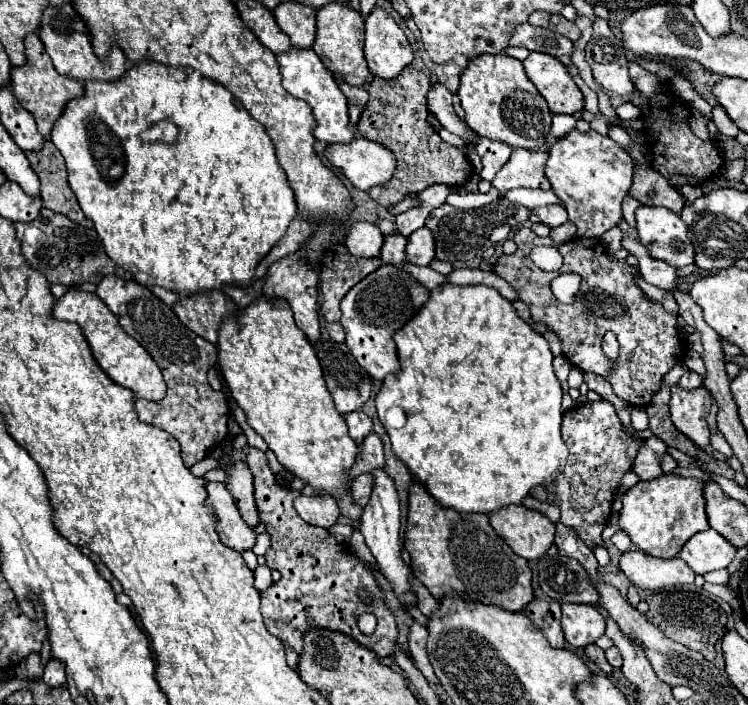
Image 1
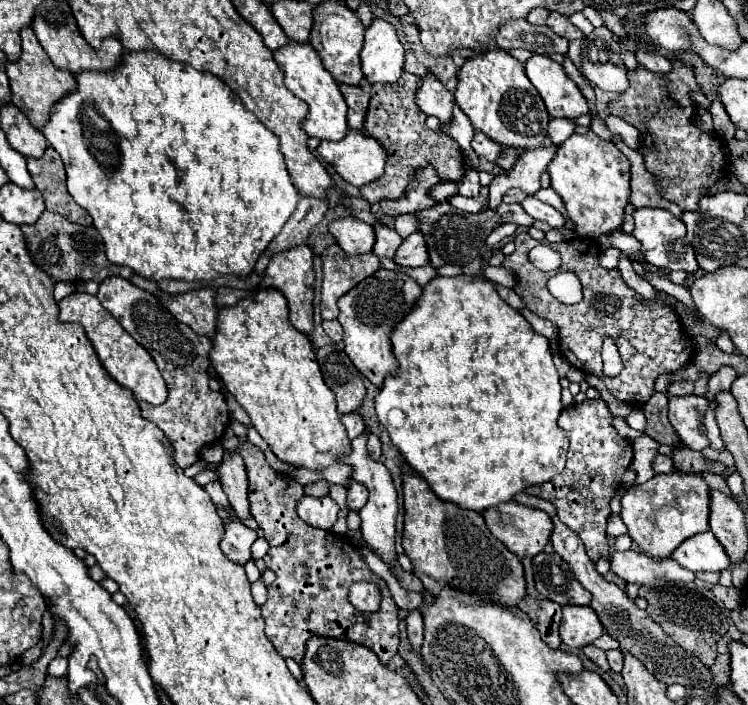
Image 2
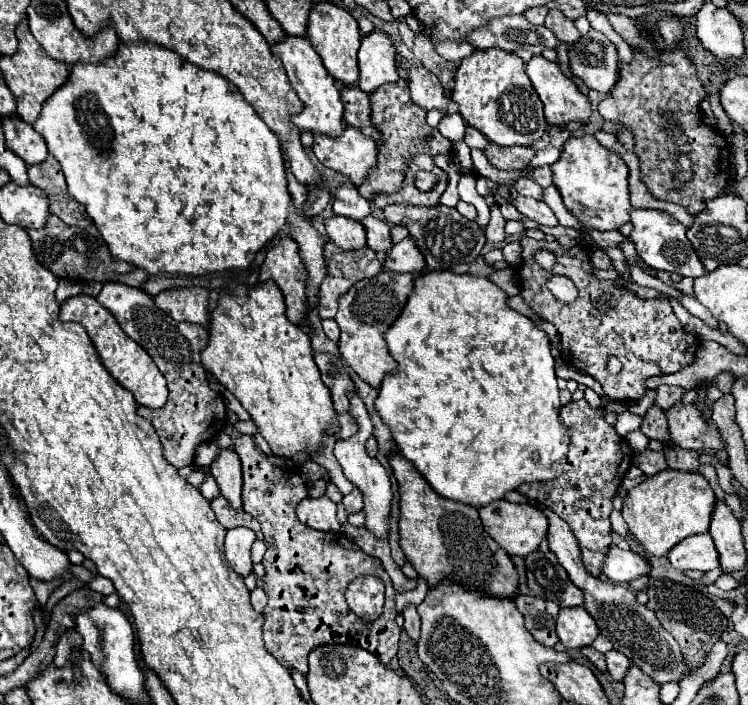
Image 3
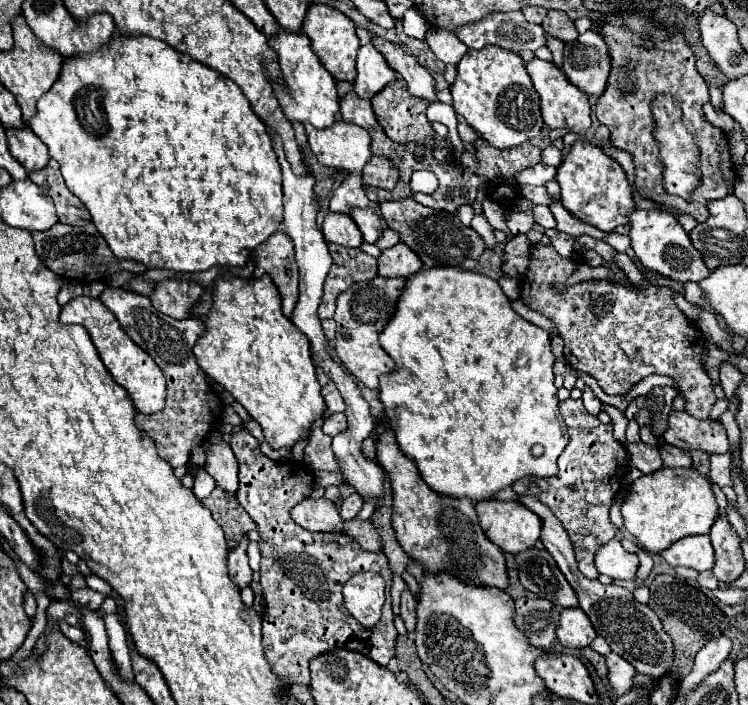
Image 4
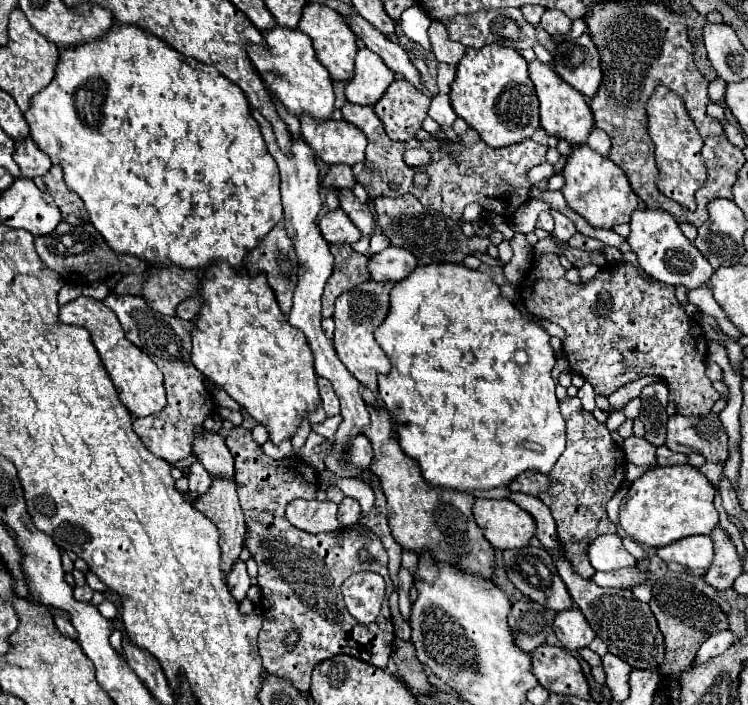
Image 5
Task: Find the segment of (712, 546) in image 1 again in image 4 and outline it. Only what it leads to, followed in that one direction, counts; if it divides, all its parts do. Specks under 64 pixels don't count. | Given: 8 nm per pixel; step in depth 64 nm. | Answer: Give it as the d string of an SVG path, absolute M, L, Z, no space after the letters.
M686 536L664 550L662 556L672 568L686 566L698 572L712 570L714 564L714 548L710 536Z

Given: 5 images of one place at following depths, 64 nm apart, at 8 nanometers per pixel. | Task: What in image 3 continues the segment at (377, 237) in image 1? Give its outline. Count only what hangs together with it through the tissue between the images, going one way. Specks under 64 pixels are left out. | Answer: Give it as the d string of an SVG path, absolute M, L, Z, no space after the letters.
M346 216L326 218L326 234L342 250L360 250L366 248L366 232L362 222L356 222Z

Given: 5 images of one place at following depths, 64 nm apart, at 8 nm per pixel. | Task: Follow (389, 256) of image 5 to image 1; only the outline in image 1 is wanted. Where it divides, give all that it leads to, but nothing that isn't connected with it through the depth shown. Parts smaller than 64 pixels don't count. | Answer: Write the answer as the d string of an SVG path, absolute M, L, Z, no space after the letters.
M418 228L416 232L412 232L408 236L408 262L418 264L418 266L428 266L434 256L436 256L436 244L432 240L432 232L428 232L428 228Z

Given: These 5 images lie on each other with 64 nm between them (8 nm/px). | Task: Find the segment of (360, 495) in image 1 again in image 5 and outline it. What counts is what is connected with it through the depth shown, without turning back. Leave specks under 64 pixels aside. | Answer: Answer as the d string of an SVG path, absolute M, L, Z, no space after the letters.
M344 498L342 504L338 506L338 520L342 526L350 526L356 524L360 520L360 504L354 498Z

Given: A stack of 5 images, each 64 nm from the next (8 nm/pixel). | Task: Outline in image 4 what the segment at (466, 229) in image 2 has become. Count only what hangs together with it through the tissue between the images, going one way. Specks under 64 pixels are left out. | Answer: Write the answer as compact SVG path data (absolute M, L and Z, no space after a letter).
M410 198L400 200L400 202L380 204L380 216L388 224L388 228L400 232L402 242L408 244L420 256L420 260L424 262L426 268L460 266L468 258L478 260L486 248L482 236L474 228L464 226L458 216L452 216L450 212L426 208Z

